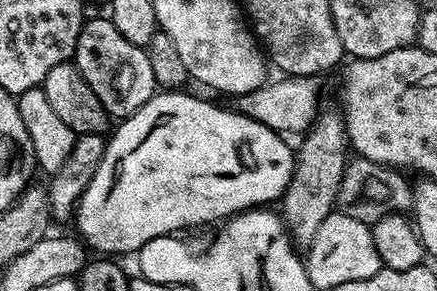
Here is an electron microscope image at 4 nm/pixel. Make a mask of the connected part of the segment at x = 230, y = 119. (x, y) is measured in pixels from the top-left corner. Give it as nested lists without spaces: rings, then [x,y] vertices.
[[[156,92],[130,118],[122,119],[115,135],[107,138],[101,164],[73,215],[73,222],[79,225],[78,237],[92,251],[100,250],[103,256],[131,256],[154,238],[175,236],[183,232],[179,230],[206,222],[218,223],[245,210],[270,207],[282,199],[289,180],[296,177],[296,151],[287,147],[284,135],[234,108],[226,110],[187,93]]]

